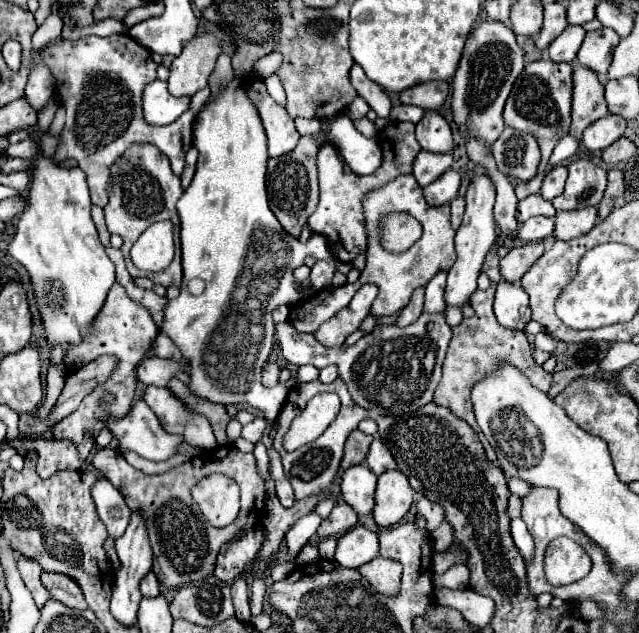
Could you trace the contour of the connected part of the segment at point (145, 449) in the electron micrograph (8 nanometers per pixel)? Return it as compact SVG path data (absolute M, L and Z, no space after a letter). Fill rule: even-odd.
M139 398L131 404L129 412L123 418L107 414L105 426L119 442L119 448L137 452L139 456L153 462L167 460L177 452L177 446L183 442L183 438L167 434L161 428L157 416L145 408L149 406L145 404L143 398Z

